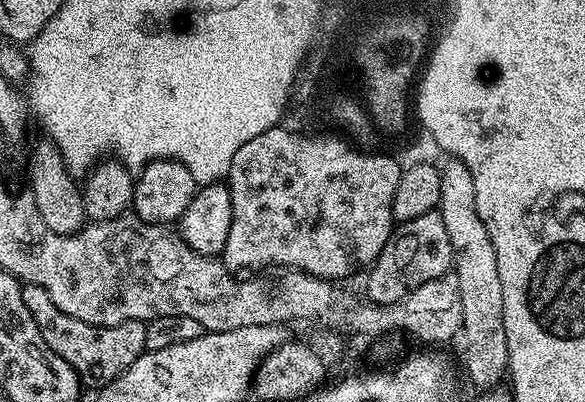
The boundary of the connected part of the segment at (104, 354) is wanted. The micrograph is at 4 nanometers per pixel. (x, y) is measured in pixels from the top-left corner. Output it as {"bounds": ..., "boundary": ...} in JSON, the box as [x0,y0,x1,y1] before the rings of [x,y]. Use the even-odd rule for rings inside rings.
{"bounds":[22,284,148,383],"boundary":[[[25,284],[22,300],[30,310],[30,315],[34,315],[34,323],[42,339],[46,339],[46,347],[62,355],[62,359],[66,359],[66,363],[70,363],[70,367],[74,367],[81,378],[88,380],[89,377],[92,381],[100,381],[99,383],[112,381],[147,350],[148,326],[143,321],[127,321],[114,327],[82,323],[82,319],[74,319],[74,315],[58,311],[58,307],[54,307],[54,299],[50,299],[50,295],[46,295],[46,291],[37,285]]]}

